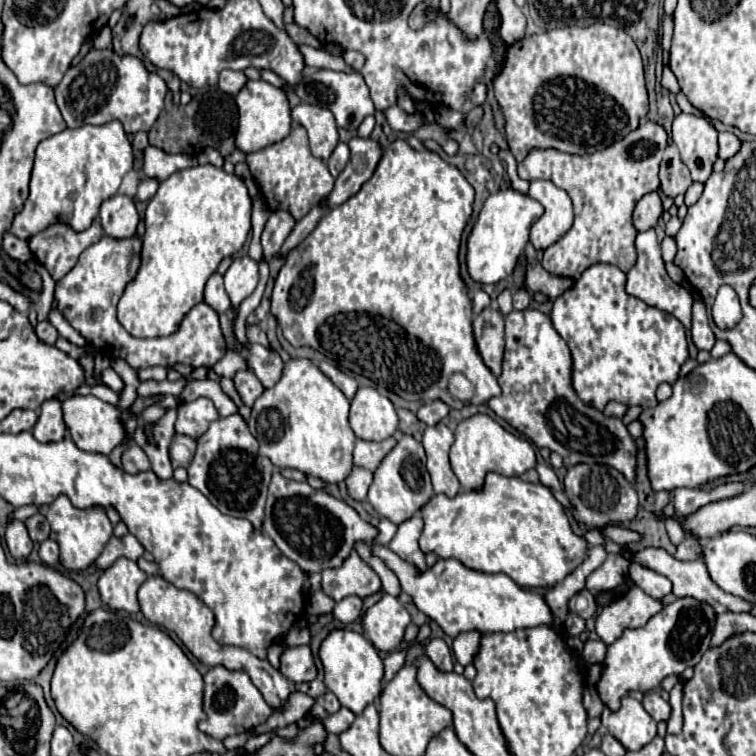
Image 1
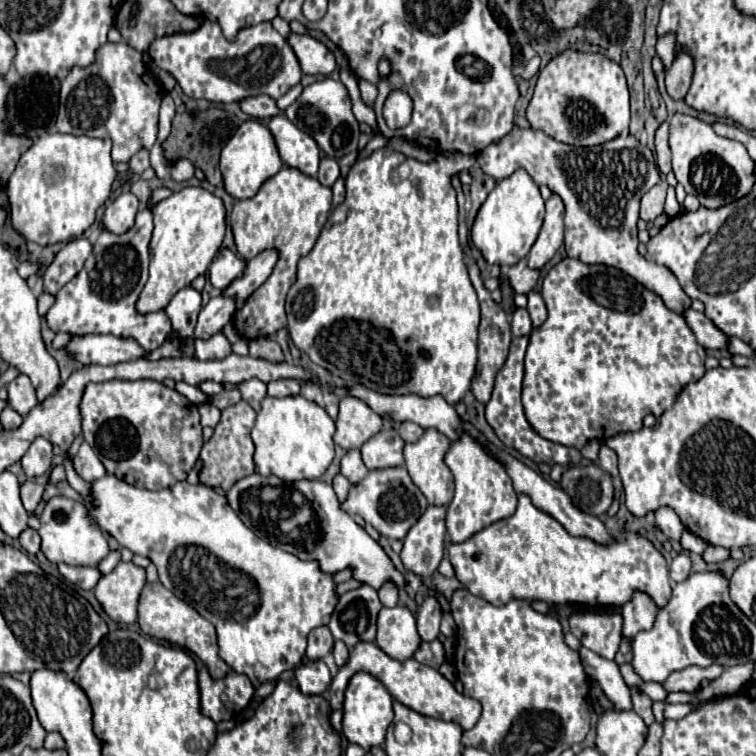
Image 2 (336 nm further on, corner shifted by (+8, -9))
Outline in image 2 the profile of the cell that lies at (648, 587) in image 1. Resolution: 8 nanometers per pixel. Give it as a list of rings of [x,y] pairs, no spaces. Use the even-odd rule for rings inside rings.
[[[635,593],[633,599],[621,607],[621,615],[623,615],[623,637],[633,639],[639,631],[653,627],[657,607],[655,603],[651,603],[651,599],[647,599],[647,595]]]

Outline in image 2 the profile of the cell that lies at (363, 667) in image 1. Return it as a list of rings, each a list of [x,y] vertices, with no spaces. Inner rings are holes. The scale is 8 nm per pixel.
[[[359,673],[351,679],[347,691],[345,691],[345,703],[343,703],[343,733],[351,743],[361,745],[365,751],[369,751],[375,745],[383,745],[385,743],[385,733],[387,727],[393,721],[393,697],[391,693],[385,689],[383,683],[379,683],[379,679],[375,679],[373,675],[367,673]]]

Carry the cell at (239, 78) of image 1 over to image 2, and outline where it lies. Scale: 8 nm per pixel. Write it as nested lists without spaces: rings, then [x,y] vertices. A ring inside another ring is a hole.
[[[257,95],[251,99],[243,99],[239,105],[241,105],[243,113],[247,113],[249,117],[255,117],[255,119],[269,119],[269,117],[275,117],[281,113],[275,99],[271,99],[269,95]]]

